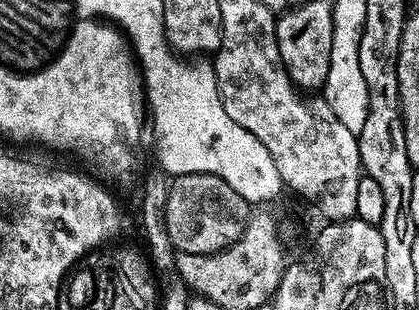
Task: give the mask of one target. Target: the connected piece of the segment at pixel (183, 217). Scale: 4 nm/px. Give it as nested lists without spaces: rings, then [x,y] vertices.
[[[187,173],[170,183],[166,227],[173,248],[181,254],[214,254],[238,241],[244,228],[246,202],[218,176]]]

